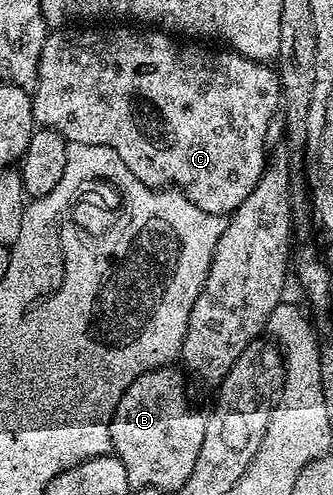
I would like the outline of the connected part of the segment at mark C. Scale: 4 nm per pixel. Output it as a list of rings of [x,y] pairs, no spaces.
[[[117,24],[114,30],[69,30],[57,28],[46,33],[43,52],[39,56],[39,72],[37,84],[32,87],[33,120],[38,127],[54,130],[65,137],[66,142],[79,144],[99,144],[119,152],[119,160],[127,164],[127,168],[140,182],[154,188],[176,188],[183,191],[187,200],[203,212],[228,216],[251,196],[253,189],[261,183],[267,165],[267,147],[269,142],[269,121],[278,117],[283,106],[281,97],[281,80],[272,65],[259,62],[255,58],[248,58],[236,54],[228,48],[208,50],[205,44],[185,44],[180,46],[176,37],[165,32],[158,32],[153,28],[130,28],[125,24]]]

